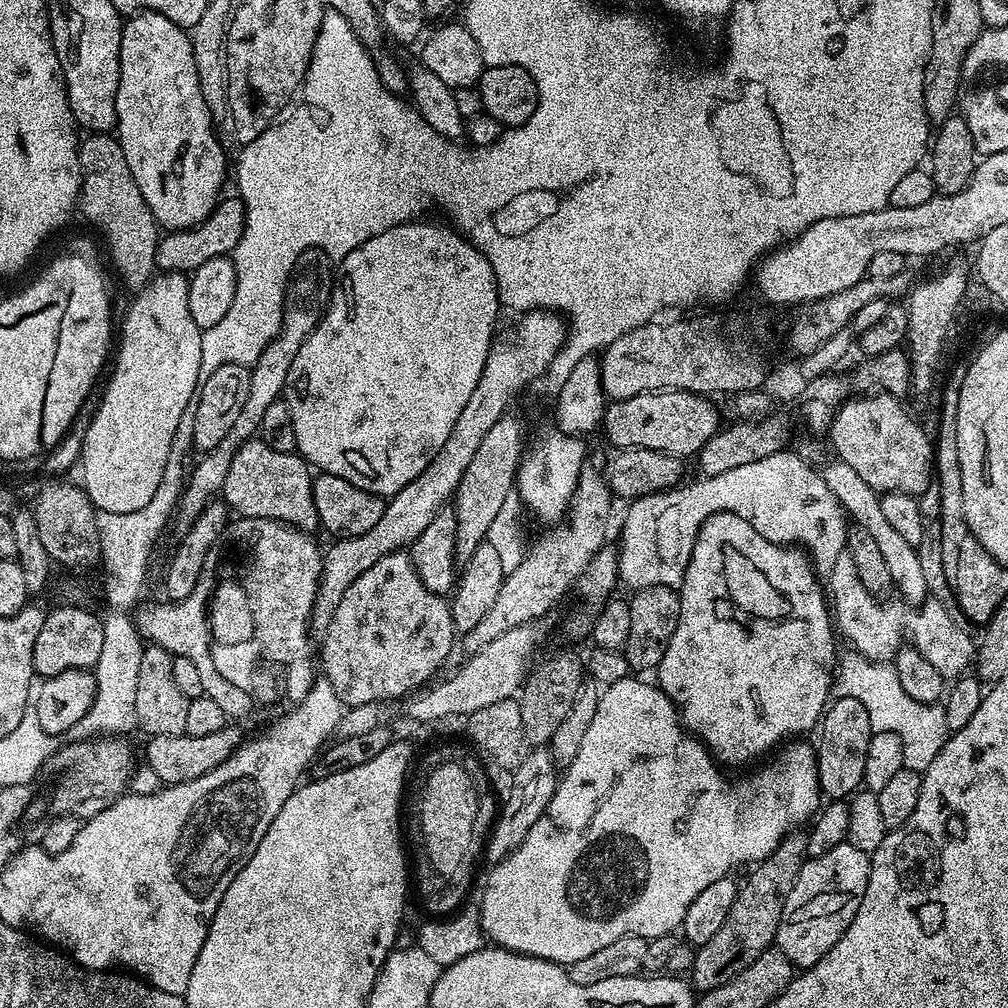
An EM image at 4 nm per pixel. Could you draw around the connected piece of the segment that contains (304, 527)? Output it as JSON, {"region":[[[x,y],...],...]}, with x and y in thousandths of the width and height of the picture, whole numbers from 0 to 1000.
{"region":[[[251,435],[234,447],[232,458],[228,458],[220,496],[235,513],[278,516],[299,528],[310,530],[315,524],[310,493],[311,475],[308,461],[301,452],[294,448],[277,448],[269,444],[263,437]]]}

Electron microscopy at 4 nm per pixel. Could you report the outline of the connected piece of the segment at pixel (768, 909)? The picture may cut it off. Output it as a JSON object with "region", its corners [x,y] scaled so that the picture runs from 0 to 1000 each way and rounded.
{"region":[[[787,823],[764,849],[743,864],[746,866],[739,871],[738,877],[736,873],[733,878],[728,899],[724,899],[724,907],[720,907],[716,923],[712,923],[704,935],[689,941],[690,952],[685,963],[685,972],[691,985],[697,986],[724,974],[724,970],[736,966],[744,954],[748,954],[758,943],[769,938],[778,896],[784,883],[788,883],[788,875],[801,852],[801,828],[797,824]]]}

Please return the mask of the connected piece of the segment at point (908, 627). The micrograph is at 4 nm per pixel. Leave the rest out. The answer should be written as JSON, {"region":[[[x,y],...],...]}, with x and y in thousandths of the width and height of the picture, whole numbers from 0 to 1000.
{"region":[[[838,547],[831,550],[827,562],[821,564],[819,568],[819,587],[823,592],[823,607],[827,612],[827,623],[834,632],[842,635],[844,642],[853,650],[858,651],[860,655],[871,655],[881,657],[888,652],[889,647],[898,638],[897,626],[905,630],[904,638],[919,653],[919,657],[924,657],[927,665],[935,669],[938,673],[948,673],[961,666],[962,660],[966,655],[966,635],[960,632],[959,622],[956,619],[946,617],[942,609],[938,609],[938,603],[933,597],[927,594],[920,594],[912,600],[911,605],[902,605],[896,598],[881,599],[885,597],[874,597],[870,592],[861,588],[859,581],[855,581],[851,574],[851,565],[847,565],[847,554]]]}

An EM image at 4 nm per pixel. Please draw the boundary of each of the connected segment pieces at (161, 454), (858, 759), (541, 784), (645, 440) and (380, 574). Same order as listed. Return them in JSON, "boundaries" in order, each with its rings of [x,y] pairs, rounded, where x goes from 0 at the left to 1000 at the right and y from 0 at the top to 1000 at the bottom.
{"boundaries":[[[[165,270],[156,273],[147,279],[146,283],[138,287],[135,299],[127,306],[123,313],[123,330],[119,333],[119,350],[115,353],[115,366],[111,369],[111,378],[103,385],[103,398],[95,408],[94,415],[89,419],[89,427],[85,427],[85,438],[79,451],[78,463],[83,464],[83,476],[81,483],[86,488],[91,503],[101,508],[112,508],[113,510],[129,510],[133,506],[141,506],[149,494],[153,494],[153,486],[157,486],[157,478],[161,478],[161,470],[165,466],[165,458],[169,450],[169,442],[173,438],[173,427],[177,427],[177,419],[181,411],[188,408],[192,394],[199,380],[198,364],[200,363],[200,327],[188,315],[188,300],[187,299],[188,275],[181,270]]],[[[829,690],[818,701],[817,708],[808,723],[808,745],[813,784],[822,795],[840,795],[856,779],[859,744],[863,740],[865,727],[859,700],[855,700],[851,692]]],[[[532,740],[522,748],[518,760],[514,760],[511,766],[507,767],[506,774],[508,779],[504,782],[500,803],[497,804],[488,826],[485,829],[483,826],[482,829],[482,849],[485,849],[488,855],[501,853],[520,834],[522,827],[526,827],[526,819],[530,819],[530,815],[538,812],[554,777],[554,759],[543,741]]],[[[638,389],[629,395],[606,398],[599,406],[597,429],[603,432],[603,437],[611,444],[644,444],[654,448],[664,448],[667,452],[676,454],[689,453],[705,433],[716,424],[714,409],[705,401],[703,394],[688,389]]],[[[404,547],[388,548],[351,573],[347,585],[339,589],[339,597],[335,597],[335,605],[331,605],[331,613],[327,613],[327,621],[319,629],[321,636],[317,643],[315,639],[315,659],[321,662],[320,674],[331,681],[331,688],[335,688],[338,699],[345,702],[380,699],[381,694],[401,692],[420,684],[430,674],[428,671],[443,655],[445,657],[453,631],[447,598],[438,588],[423,585]]]]}

